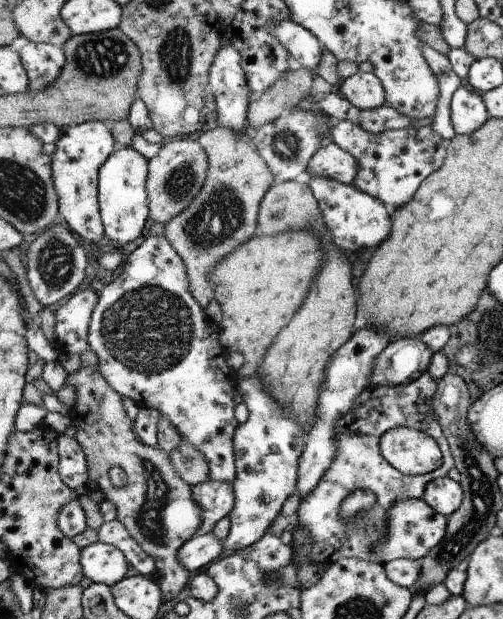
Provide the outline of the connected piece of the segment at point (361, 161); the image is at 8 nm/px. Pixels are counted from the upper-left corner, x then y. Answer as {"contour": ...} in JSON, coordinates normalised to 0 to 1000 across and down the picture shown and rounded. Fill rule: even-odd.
{"contour":[[[682,194],[668,197],[658,216],[656,226],[678,236],[680,242],[694,244],[710,257],[716,273],[700,300],[742,315],[744,320],[757,321],[775,344],[823,323],[839,292],[883,265],[895,236],[895,226],[875,221],[855,202],[740,216],[720,210],[720,204],[704,197]]]}

